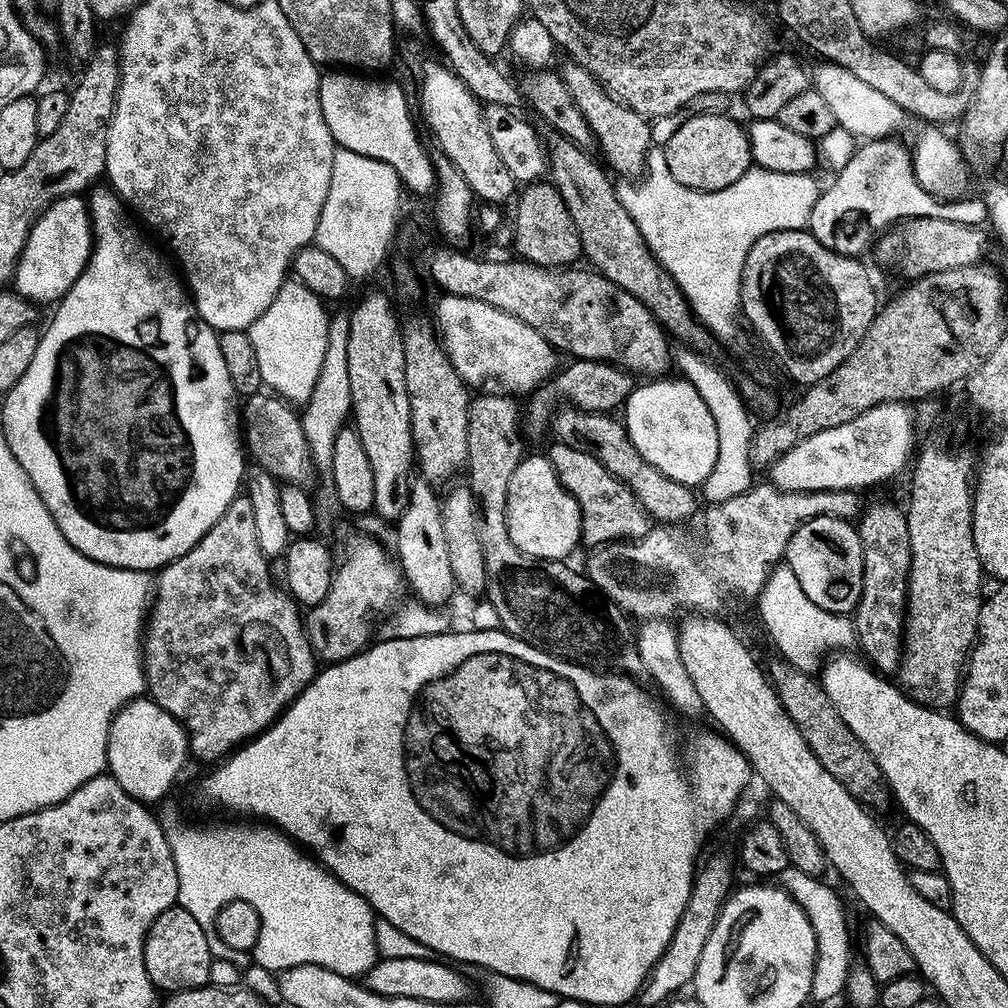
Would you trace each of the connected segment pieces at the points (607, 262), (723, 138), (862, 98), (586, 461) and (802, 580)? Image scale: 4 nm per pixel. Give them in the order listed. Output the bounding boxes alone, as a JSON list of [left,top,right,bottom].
[[546,131,714,354],[663,114,754,192],[811,62,904,141],[546,443,650,546],[786,516,862,614]]

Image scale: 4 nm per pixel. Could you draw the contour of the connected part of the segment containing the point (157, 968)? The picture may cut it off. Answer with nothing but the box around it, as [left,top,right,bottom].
[144,906,214,994]

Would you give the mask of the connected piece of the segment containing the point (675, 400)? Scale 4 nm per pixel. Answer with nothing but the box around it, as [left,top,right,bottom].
[622,378,718,486]

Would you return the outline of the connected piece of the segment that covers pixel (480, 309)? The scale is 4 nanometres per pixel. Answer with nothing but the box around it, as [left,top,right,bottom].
[435,294,557,394]

